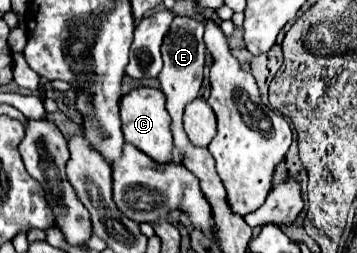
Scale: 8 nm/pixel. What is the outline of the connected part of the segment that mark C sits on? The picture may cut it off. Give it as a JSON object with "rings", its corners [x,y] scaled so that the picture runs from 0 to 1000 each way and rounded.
{"rings":[[[384,340],[339,387],[339,482],[345,538],[361,569],[384,577],[395,601],[423,617],[434,640],[479,640],[485,625],[485,545],[479,545],[479,466],[462,435],[462,379],[451,348]]]}

